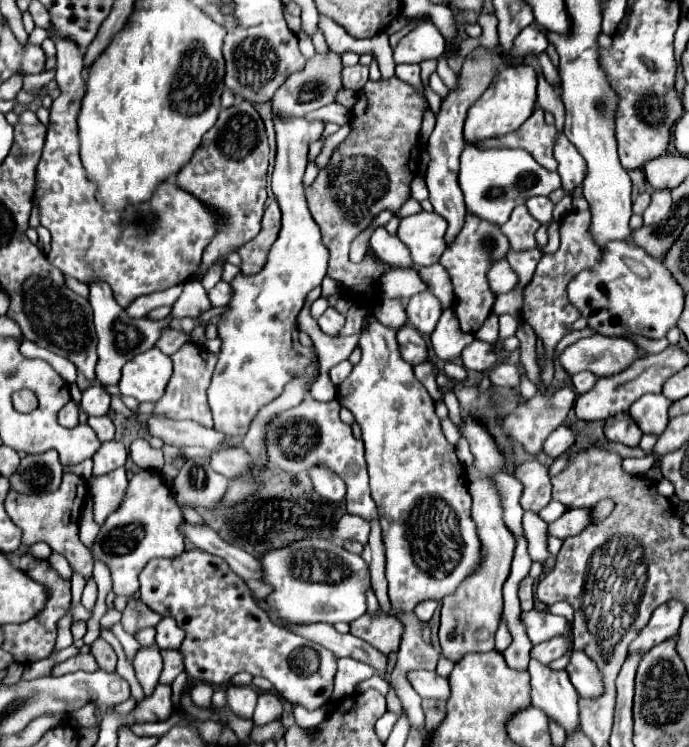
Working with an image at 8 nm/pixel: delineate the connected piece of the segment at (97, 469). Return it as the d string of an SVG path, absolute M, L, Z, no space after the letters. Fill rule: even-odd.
M115 440L103 442L93 456L93 476L101 476L123 466L125 458L127 458L127 450L121 442L115 442Z

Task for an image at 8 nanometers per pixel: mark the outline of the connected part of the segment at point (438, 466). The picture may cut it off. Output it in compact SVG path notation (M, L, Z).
M375 318L369 320L369 328L361 334L359 348L363 356L359 364L353 366L353 372L347 380L337 388L337 400L351 410L357 424L363 432L365 442L365 458L369 466L371 478L371 494L379 508L379 522L383 528L383 544L387 554L387 582L389 582L389 598L395 608L405 610L399 620L405 624L403 642L397 654L397 664L391 672L391 688L397 692L403 714L409 718L409 726L415 730L423 728L423 710L421 696L413 694L411 684L407 680L407 672L413 670L433 670L439 654L433 646L425 644L419 636L419 620L413 614L413 608L421 600L441 600L459 586L463 578L467 578L479 562L481 544L477 538L475 522L471 520L471 494L465 484L465 470L457 458L457 450L447 442L441 430L441 420L435 412L435 402L427 394L425 386L415 378L413 366L407 364L399 356L399 346L395 340L395 332L391 328L381 326Z

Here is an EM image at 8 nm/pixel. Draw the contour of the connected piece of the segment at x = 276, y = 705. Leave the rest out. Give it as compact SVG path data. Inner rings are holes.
M259 692L257 708L255 708L255 724L263 726L267 722L273 722L281 716L283 710L283 700L271 692Z

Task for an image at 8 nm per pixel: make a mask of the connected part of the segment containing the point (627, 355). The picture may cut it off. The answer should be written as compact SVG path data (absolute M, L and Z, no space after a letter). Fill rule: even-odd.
M595 334L567 346L557 360L569 376L583 370L589 370L597 376L611 376L627 368L637 356L639 348L631 340Z

